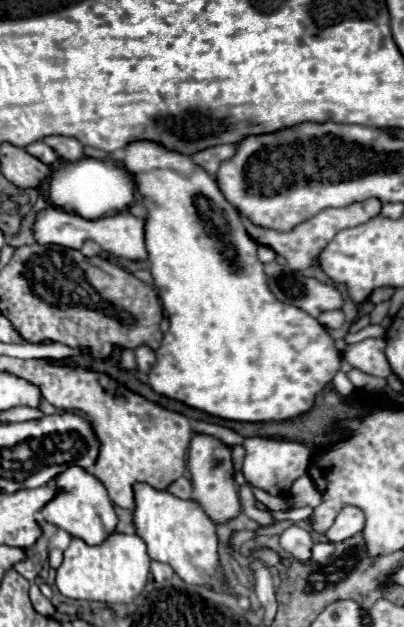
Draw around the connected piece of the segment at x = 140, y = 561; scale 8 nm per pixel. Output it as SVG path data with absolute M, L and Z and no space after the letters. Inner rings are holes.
M112 532L102 544L96 544L96 546L84 544L84 540L80 538L72 538L70 546L64 550L62 564L56 570L56 586L64 596L72 600L98 600L98 602L108 602L108 604L122 604L122 602L134 600L144 590L148 572L150 572L150 556L146 554L144 540L136 534Z

